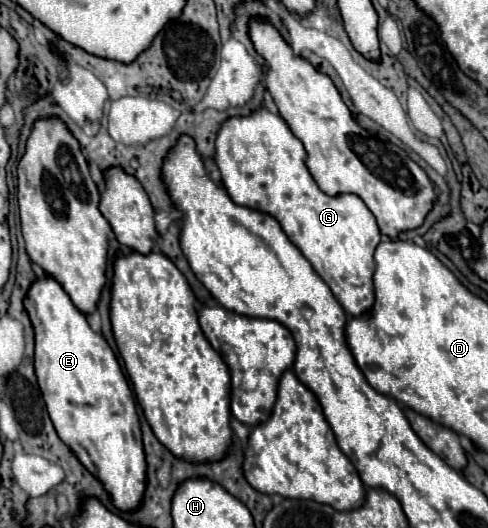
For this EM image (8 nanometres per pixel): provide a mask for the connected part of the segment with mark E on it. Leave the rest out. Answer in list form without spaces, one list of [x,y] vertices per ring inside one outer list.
[[[37,277],[23,305],[35,331],[35,375],[61,441],[103,481],[115,507],[135,509],[143,497],[145,453],[133,393],[115,353],[105,337],[89,327],[85,313],[73,305],[55,277]]]

